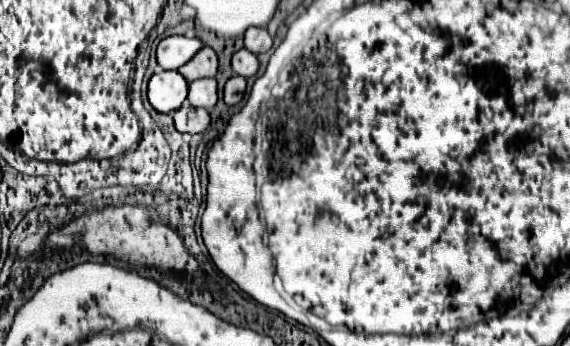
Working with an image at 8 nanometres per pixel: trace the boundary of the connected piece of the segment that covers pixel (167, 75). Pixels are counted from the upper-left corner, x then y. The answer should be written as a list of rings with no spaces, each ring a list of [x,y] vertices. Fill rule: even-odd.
[[[156,72],[148,82],[148,102],[156,112],[172,112],[182,106],[188,84],[178,72]]]

